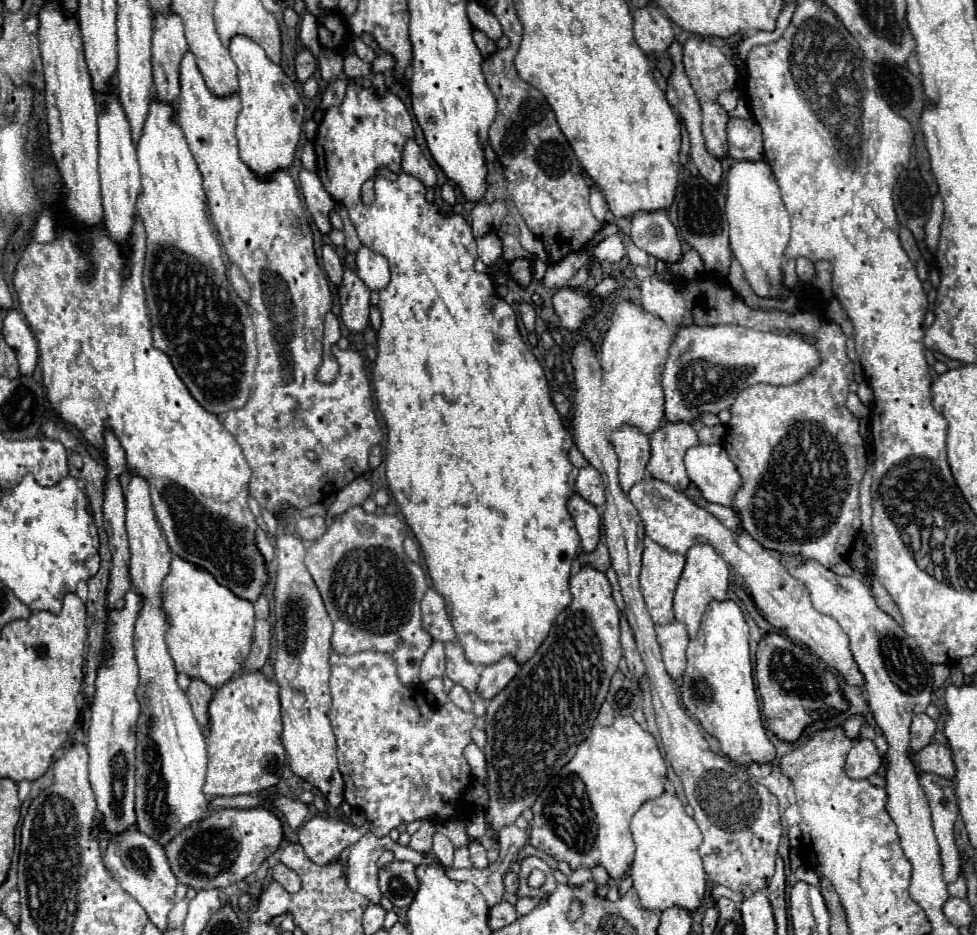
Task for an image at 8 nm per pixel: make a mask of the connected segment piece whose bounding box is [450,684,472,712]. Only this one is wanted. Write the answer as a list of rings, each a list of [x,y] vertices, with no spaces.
[[[456,684],[456,686],[450,690],[450,694],[452,694],[452,702],[454,702],[458,708],[462,708],[462,710],[466,710],[466,712],[472,710],[470,696],[468,696],[468,692],[464,692],[464,688],[460,688],[460,686]]]

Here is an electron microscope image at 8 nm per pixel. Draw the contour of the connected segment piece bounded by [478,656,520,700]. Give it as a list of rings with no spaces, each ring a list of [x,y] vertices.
[[[504,656],[500,662],[486,666],[482,670],[478,694],[490,700],[492,696],[496,696],[496,692],[500,692],[508,684],[508,680],[512,680],[512,676],[516,676],[518,670],[520,670],[520,664],[514,660],[514,656]]]

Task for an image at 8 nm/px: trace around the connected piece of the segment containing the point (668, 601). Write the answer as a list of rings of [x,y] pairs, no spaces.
[[[644,538],[640,590],[646,600],[648,612],[656,624],[674,620],[672,598],[680,574],[684,570],[684,556],[666,550],[664,546]]]

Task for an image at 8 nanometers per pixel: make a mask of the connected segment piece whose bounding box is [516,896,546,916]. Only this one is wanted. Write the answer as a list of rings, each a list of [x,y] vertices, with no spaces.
[[[542,896],[542,898],[518,898],[516,910],[518,910],[520,916],[524,916],[524,914],[528,914],[532,908],[536,908],[540,902],[546,902],[546,896]]]

